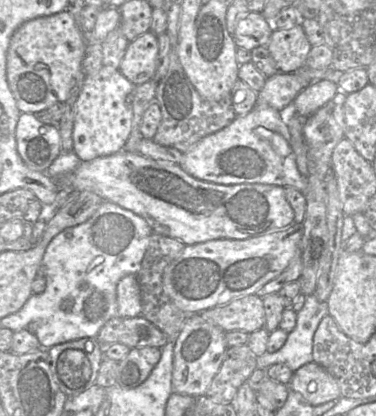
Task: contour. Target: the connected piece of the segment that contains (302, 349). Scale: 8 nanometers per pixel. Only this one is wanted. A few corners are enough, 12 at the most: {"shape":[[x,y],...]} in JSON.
{"shape":[[308,295],[296,325],[257,368],[282,363],[292,372],[313,361],[313,337],[327,301]]}

